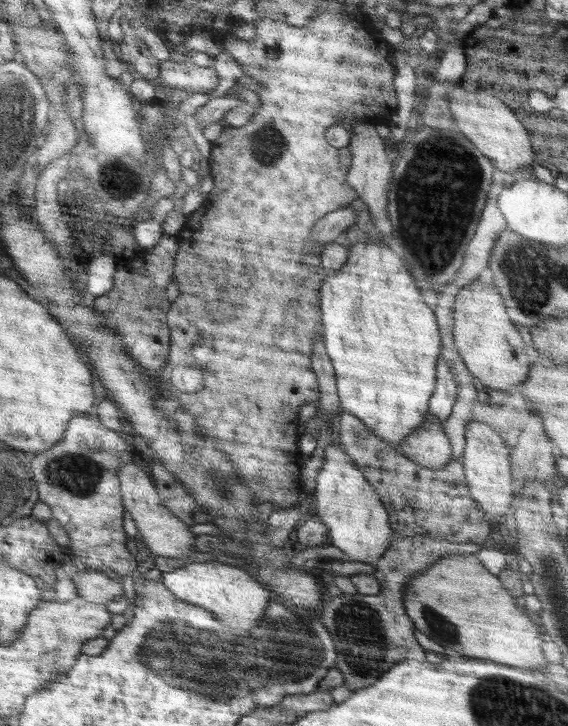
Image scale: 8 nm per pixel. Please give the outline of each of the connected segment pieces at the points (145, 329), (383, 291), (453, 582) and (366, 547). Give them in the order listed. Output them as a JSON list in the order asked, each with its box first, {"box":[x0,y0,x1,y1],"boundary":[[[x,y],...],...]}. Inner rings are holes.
[{"box":[91,235,179,372],"boundary":[[[164,235],[148,251],[140,253],[135,266],[122,266],[114,272],[113,289],[107,294],[91,300],[93,309],[105,320],[108,329],[120,332],[125,351],[139,366],[157,372],[167,363],[171,343],[170,327],[167,325],[167,312],[170,302],[166,295],[166,286],[173,281],[173,273],[179,240],[176,236]],[[139,268],[144,268],[140,272]],[[143,274],[146,274],[143,279]]]},{"box":[319,240,441,451],"boundary":[[[379,240],[354,243],[348,251],[348,258],[336,274],[327,276],[319,289],[319,308],[321,313],[321,323],[324,327],[322,334],[325,351],[333,364],[337,378],[337,395],[342,410],[357,416],[375,435],[385,440],[395,451],[398,450],[401,440],[410,432],[414,432],[421,422],[426,420],[425,416],[429,413],[428,401],[435,389],[436,367],[441,356],[441,336],[435,312],[430,306],[424,303],[422,298],[423,291],[417,286],[414,278],[408,272],[408,265],[402,256],[398,255],[386,247]]]},{"box":[402,554,549,668],"boundary":[[[455,554],[448,555],[445,557],[440,557],[438,560],[427,566],[424,570],[421,570],[417,575],[414,575],[403,588],[402,602],[404,603],[404,609],[406,610],[406,615],[411,618],[411,621],[415,624],[415,628],[422,631],[422,634],[426,634],[428,638],[438,642],[445,649],[450,648],[450,650],[456,650],[460,652],[461,655],[470,656],[470,658],[484,658],[484,660],[490,660],[498,662],[500,664],[506,664],[508,666],[524,667],[524,668],[538,668],[539,666],[546,666],[549,664],[544,658],[543,651],[541,649],[541,644],[544,641],[545,635],[540,628],[540,624],[536,621],[535,616],[531,612],[522,611],[516,606],[516,601],[510,595],[508,591],[502,587],[502,583],[497,576],[490,574],[475,554]]]},{"box":[312,445,394,565],"boundary":[[[338,445],[325,448],[323,466],[316,478],[316,488],[312,493],[314,513],[329,530],[332,546],[340,548],[350,561],[360,561],[374,565],[394,540],[394,530],[389,523],[388,512],[384,509],[374,488],[358,470],[352,457]]]}]

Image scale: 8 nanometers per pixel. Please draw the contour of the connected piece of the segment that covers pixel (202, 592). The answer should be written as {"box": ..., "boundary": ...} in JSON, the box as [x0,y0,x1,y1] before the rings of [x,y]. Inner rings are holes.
{"box":[160,561,272,629],"boundary":[[[219,561],[196,562],[162,573],[160,580],[176,598],[208,610],[229,627],[251,629],[262,618],[272,592],[262,586],[247,571]]]}

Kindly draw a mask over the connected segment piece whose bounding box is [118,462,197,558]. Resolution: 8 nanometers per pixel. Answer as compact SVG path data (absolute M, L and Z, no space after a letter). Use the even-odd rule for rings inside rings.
M124 463L118 467L121 500L126 512L130 512L137 526L139 538L146 544L153 556L184 557L195 550L194 536L177 516L162 507L162 499L154 487L153 480L145 472L132 463Z

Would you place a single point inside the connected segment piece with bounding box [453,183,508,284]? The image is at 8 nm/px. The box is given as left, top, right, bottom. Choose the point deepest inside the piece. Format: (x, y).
(492, 221)

